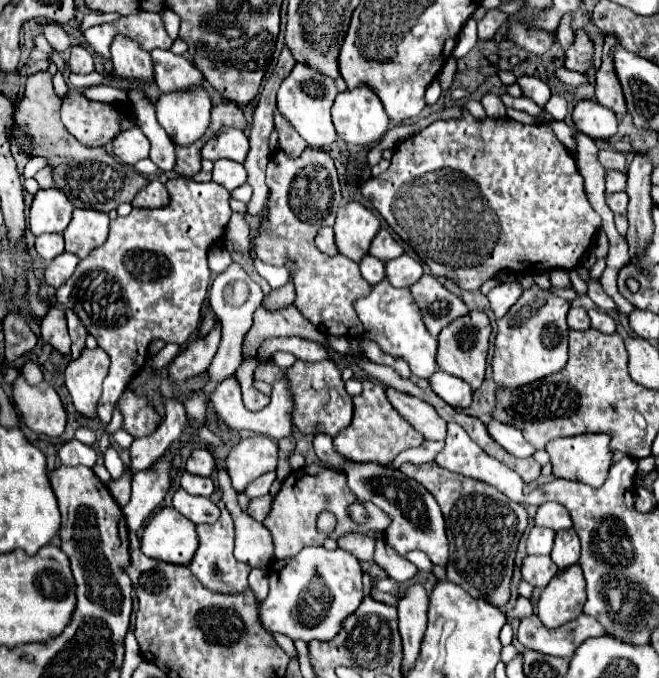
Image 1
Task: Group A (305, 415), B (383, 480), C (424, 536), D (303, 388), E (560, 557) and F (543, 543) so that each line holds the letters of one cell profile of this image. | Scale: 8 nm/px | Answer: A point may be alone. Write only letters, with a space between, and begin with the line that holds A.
A D
B C
E
F

